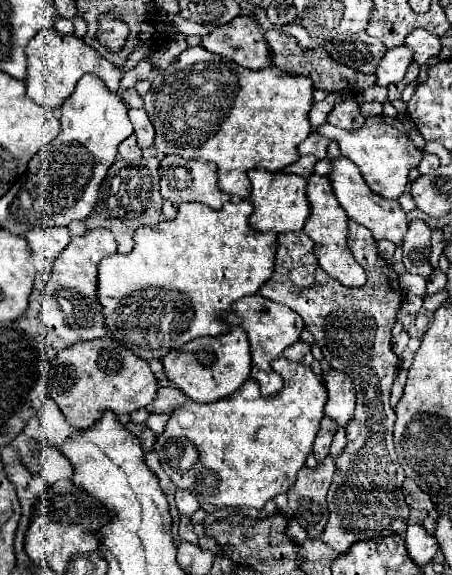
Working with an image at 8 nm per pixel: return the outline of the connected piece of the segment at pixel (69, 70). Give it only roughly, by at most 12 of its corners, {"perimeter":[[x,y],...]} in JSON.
{"perimeter":[[43,30],[27,46],[29,98],[61,108],[85,74],[119,90],[121,68],[81,38]]}

